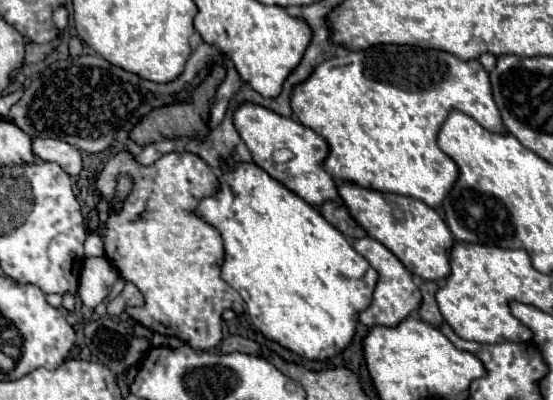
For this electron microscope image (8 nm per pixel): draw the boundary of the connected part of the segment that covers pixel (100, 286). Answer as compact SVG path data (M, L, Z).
M105 257L85 259L83 273L79 279L79 297L83 305L87 307L99 305L111 293L111 287L117 277L119 277L117 271Z

